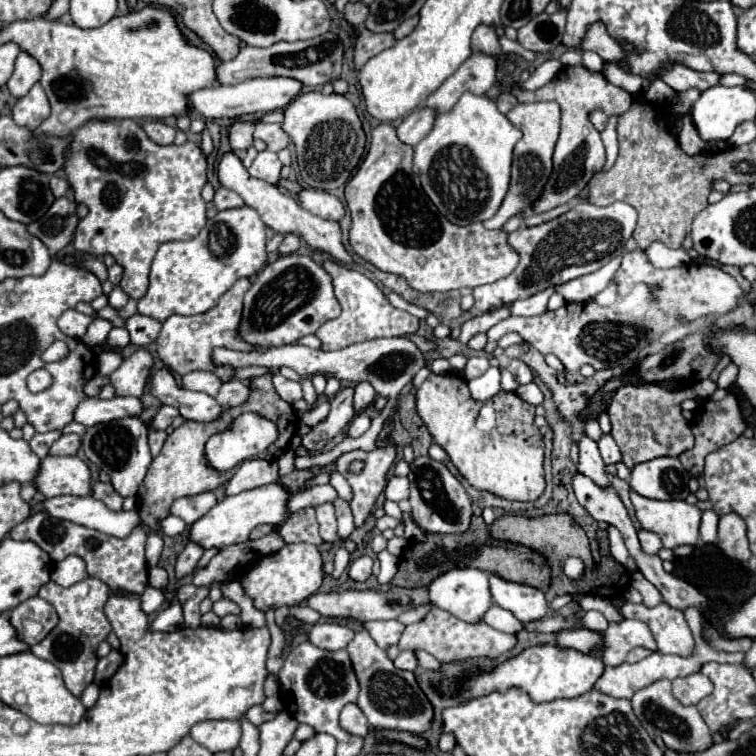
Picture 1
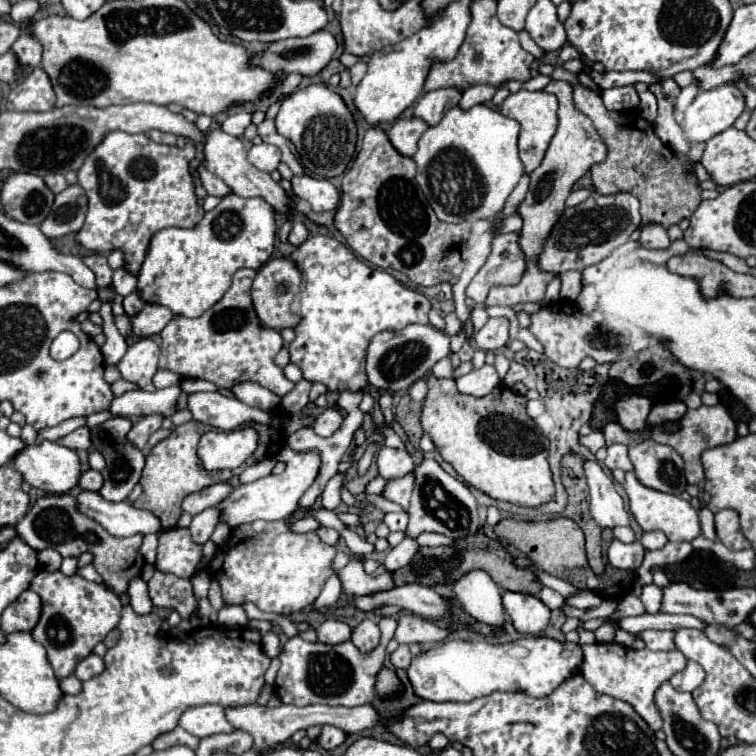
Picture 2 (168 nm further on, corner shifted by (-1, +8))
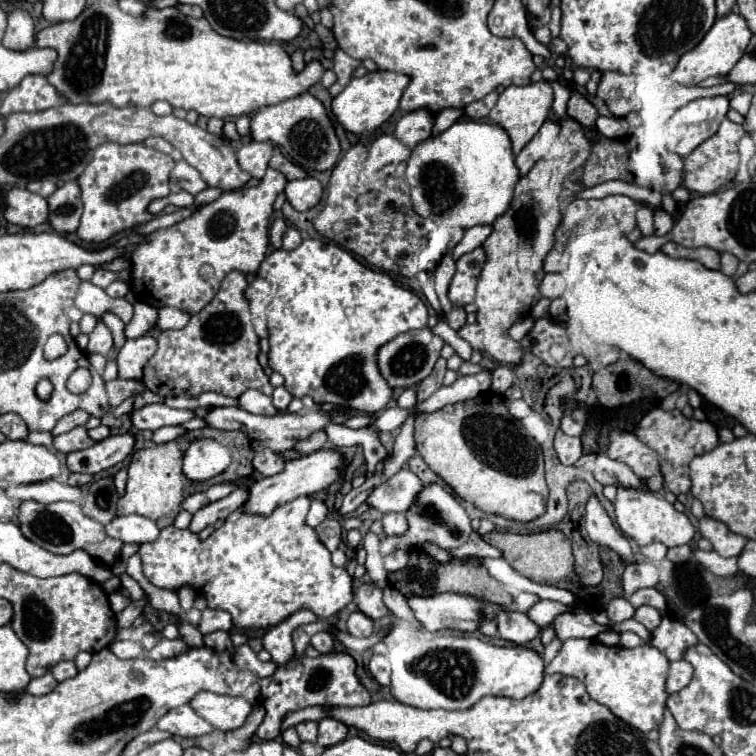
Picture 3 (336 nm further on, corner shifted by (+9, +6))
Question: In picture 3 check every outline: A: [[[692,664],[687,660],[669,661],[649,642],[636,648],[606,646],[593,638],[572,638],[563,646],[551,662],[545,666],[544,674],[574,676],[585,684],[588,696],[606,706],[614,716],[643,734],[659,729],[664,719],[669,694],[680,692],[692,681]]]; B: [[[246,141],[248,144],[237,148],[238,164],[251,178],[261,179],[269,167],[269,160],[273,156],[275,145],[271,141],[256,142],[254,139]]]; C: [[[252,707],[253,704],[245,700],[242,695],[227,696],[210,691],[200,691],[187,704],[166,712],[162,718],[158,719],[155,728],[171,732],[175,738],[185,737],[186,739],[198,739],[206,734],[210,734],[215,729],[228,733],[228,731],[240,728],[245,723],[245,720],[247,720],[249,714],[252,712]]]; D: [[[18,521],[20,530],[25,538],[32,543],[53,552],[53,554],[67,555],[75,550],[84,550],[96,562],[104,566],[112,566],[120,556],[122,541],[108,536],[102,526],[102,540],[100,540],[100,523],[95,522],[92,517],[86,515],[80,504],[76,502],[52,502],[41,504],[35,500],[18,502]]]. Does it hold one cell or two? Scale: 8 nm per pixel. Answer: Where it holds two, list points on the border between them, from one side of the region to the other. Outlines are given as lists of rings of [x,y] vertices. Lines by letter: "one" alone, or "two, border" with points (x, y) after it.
A: two, border (669, 661), (665, 685), (668, 695)
B: one
C: two, border (188, 703), (201, 716), (215, 728)
D: one

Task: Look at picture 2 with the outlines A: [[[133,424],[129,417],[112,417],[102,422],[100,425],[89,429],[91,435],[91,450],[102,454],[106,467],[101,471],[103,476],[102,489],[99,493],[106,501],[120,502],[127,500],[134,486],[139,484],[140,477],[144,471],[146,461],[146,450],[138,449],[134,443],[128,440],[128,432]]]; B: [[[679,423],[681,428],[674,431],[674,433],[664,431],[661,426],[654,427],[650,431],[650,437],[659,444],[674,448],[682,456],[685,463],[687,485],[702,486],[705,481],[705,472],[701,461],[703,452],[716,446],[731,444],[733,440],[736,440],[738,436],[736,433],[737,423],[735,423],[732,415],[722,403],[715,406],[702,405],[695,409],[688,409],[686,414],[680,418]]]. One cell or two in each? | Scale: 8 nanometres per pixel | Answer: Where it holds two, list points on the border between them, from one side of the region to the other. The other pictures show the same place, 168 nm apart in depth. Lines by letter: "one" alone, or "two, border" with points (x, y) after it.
A: one
B: one

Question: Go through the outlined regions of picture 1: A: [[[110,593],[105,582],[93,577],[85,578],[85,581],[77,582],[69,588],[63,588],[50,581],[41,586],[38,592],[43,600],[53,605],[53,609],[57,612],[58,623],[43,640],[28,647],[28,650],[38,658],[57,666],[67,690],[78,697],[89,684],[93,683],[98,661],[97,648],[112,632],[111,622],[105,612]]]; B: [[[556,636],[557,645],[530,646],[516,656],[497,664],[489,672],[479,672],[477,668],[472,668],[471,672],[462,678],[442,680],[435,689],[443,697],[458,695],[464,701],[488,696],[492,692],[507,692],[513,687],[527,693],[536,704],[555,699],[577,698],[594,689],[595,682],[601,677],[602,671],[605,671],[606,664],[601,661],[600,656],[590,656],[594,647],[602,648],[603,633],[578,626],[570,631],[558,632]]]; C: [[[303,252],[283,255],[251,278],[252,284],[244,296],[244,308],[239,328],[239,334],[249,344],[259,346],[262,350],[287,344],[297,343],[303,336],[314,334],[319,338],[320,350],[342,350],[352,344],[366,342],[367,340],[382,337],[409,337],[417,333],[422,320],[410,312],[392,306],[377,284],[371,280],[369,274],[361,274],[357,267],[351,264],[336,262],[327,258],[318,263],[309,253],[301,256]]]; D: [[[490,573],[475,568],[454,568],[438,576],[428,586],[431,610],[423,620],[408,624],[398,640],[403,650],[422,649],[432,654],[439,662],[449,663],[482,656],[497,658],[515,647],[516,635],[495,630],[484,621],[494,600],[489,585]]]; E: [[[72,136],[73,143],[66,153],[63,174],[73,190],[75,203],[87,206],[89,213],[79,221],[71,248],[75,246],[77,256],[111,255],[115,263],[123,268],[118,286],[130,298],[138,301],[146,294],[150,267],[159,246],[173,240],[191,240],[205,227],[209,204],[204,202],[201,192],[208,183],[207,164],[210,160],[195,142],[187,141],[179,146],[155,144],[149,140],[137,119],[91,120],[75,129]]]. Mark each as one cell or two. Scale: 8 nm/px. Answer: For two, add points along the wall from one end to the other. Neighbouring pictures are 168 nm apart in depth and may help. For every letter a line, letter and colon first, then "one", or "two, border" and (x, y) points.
A: one
B: two, border (557, 645), (570, 647), (589, 654)
C: two, border (321, 264), (330, 278), (340, 312), (327, 319), (314, 333)
D: two, border (432, 605), (437, 605), (449, 611), (463, 621), (483, 621)
E: one

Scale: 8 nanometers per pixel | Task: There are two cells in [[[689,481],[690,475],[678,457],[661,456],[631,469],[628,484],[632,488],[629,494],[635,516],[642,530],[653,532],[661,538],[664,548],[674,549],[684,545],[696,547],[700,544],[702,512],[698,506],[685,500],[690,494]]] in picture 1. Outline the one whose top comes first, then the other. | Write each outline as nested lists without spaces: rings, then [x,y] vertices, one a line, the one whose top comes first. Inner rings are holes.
[[[661,456],[631,469],[630,488],[654,500],[685,500],[690,494],[690,475],[678,457]]]
[[[633,489],[630,491],[630,500],[642,530],[657,534],[661,538],[664,548],[674,549],[684,545],[699,546],[702,512],[697,508],[698,506],[689,504],[686,500],[654,500],[637,494]]]

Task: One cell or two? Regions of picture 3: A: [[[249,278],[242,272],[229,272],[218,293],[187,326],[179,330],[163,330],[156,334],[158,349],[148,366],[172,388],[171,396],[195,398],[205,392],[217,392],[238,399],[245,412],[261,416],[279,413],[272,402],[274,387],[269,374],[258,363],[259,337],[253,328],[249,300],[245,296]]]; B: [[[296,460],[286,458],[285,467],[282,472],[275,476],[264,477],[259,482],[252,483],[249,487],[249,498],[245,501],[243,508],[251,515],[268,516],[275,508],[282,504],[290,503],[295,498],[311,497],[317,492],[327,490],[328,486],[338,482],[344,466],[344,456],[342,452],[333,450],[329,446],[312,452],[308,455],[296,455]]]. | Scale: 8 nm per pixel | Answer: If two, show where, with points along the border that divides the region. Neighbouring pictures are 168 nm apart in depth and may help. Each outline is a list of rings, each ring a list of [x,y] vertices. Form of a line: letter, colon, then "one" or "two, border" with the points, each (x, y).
A: two, border (270, 397), (259, 389), (251, 388), (236, 398)
B: one

